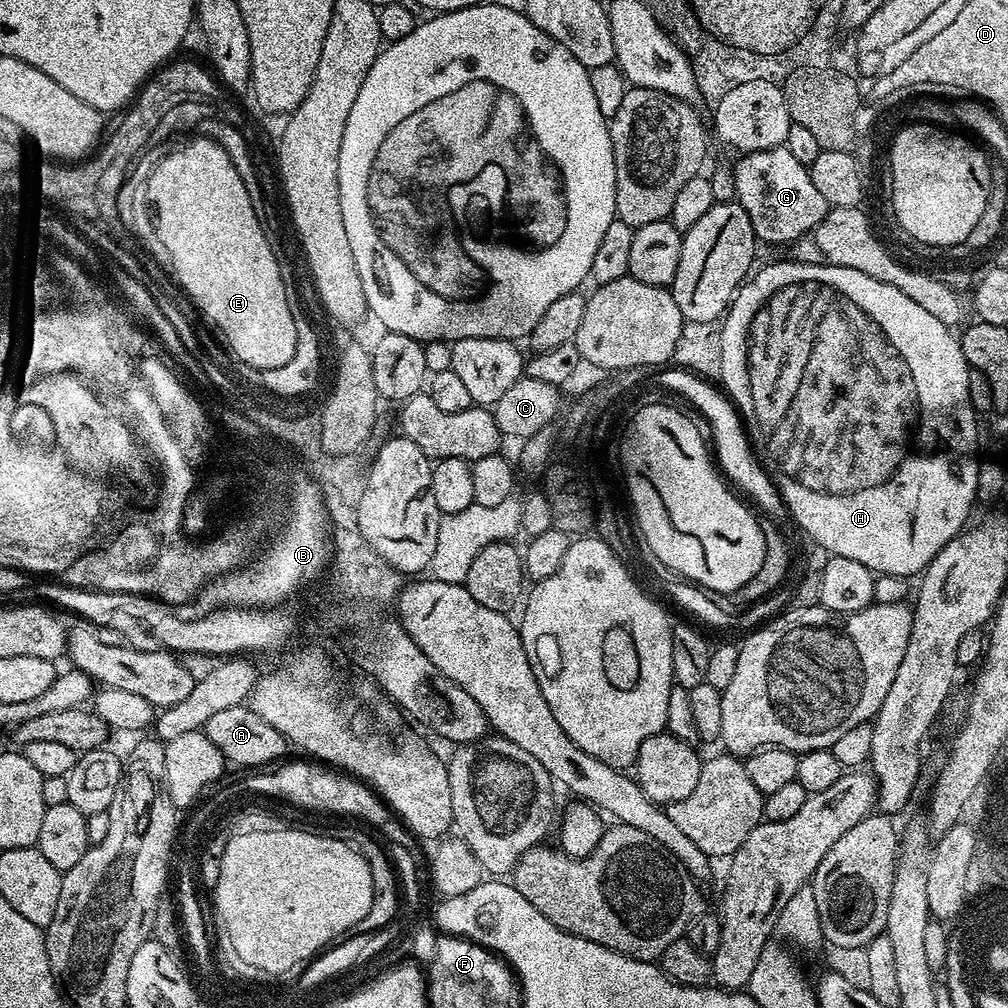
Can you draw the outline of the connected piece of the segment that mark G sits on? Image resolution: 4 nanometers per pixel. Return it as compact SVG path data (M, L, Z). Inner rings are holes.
M781 146L765 152L750 152L737 160L740 161L736 168L731 169L736 188L734 200L750 216L757 241L791 245L809 235L828 213L830 206L814 187L808 165L798 162L788 148Z

